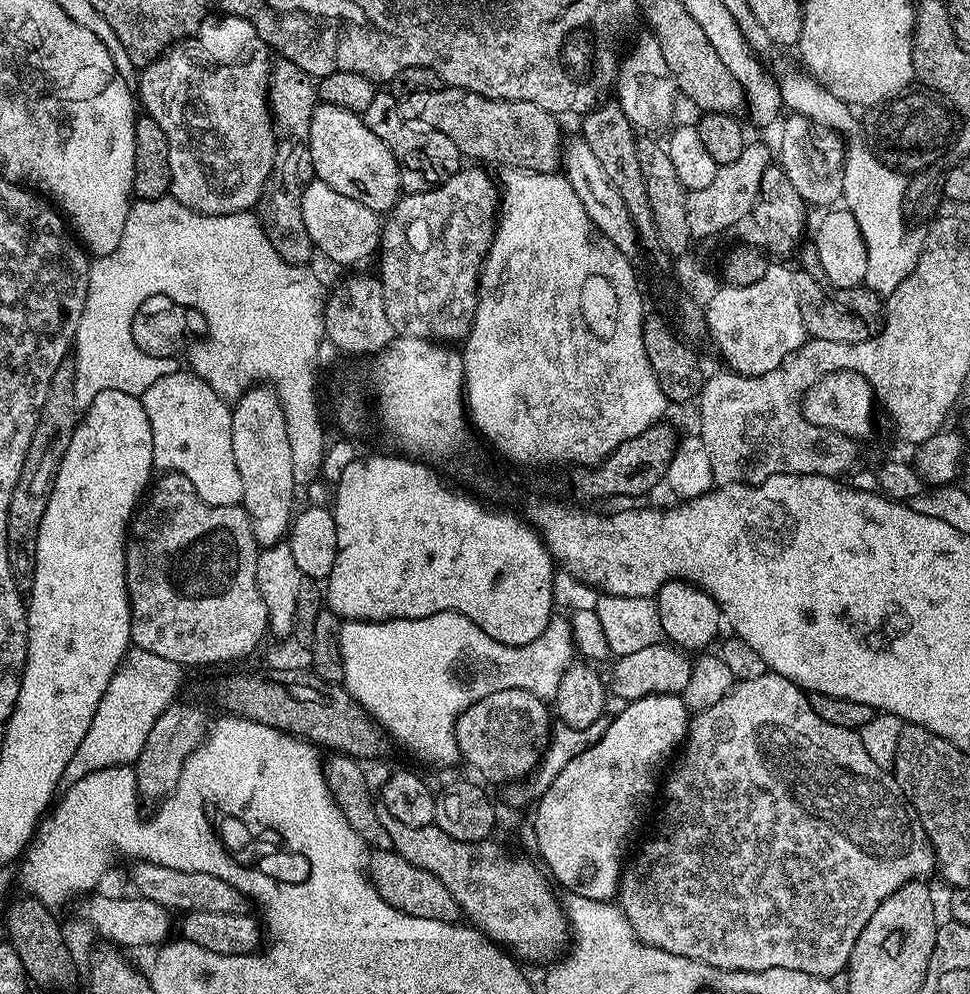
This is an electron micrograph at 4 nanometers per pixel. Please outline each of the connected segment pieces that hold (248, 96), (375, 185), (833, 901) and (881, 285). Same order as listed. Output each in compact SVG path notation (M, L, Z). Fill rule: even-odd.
M223 14L215 18L205 18L196 33L173 44L159 60L143 65L138 76L139 103L166 134L172 179L170 195L190 211L204 216L255 209L268 185L276 153L276 130L268 107L268 73L273 66L273 61L268 60L268 43L246 18Z
M323 102L317 103L310 118L308 149L315 179L326 182L326 186L338 190L338 194L346 194L346 198L362 202L362 206L377 214L391 212L396 201L400 199L400 165L396 163L386 142L382 142L378 134L374 134L364 125L363 119L357 113Z
M769 670L765 676L734 683L714 706L697 711L691 717L686 743L682 748L684 757L676 769L673 767L667 773L662 784L664 805L660 808L660 821L657 822L652 837L637 850L633 860L631 857L623 865L620 874L618 907L624 912L639 940L682 958L694 958L711 968L781 968L831 978L847 969L854 942L858 942L858 934L866 930L866 922L874 918L874 910L878 910L878 906L882 906L882 902L886 902L886 898L890 898L894 890L906 886L912 880L928 878L931 872L937 871L932 845L928 843L924 828L902 794L895 775L889 769L878 766L874 758L870 758L859 731L824 722L815 714L808 698L809 693L804 689Z
M859 135L847 137L842 204L854 216L854 222L858 222L858 230L862 230L862 238L866 242L866 278L862 282L863 287L882 298L898 290L920 257L921 237L908 232L908 224L904 221L908 185L905 173L877 159Z

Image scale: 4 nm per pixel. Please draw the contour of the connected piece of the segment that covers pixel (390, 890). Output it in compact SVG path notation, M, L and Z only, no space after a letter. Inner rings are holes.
M373 851L368 861L368 875L378 894L382 894L382 898L390 902L390 906L414 918L430 918L447 924L455 924L461 919L462 913L454 894L450 894L450 890L442 886L440 879L430 874L430 870L414 866L414 862L406 862L406 858L402 858L396 852Z

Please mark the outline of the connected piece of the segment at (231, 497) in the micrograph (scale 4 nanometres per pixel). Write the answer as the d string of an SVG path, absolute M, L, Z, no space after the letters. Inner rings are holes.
M191 370L167 371L165 376L158 378L158 382L154 382L154 386L144 391L142 399L146 418L150 418L150 434L154 442L153 465L164 464L162 466L164 472L182 474L190 482L190 486L194 486L198 498L210 506L239 505L243 501L244 491L242 478L238 478L238 466L234 462L232 410L229 401L215 393Z

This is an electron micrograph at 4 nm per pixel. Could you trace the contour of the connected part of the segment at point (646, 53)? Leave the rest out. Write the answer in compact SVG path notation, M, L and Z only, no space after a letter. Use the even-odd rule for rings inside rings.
M647 35L642 37L636 48L619 63L614 85L616 103L626 114L627 120L639 131L658 130L666 125L669 127L673 123L674 108L676 100L678 101L676 81L662 57L662 48L655 35Z

